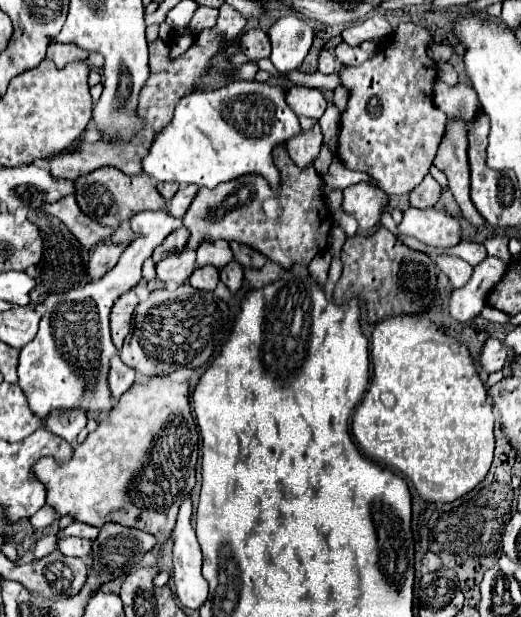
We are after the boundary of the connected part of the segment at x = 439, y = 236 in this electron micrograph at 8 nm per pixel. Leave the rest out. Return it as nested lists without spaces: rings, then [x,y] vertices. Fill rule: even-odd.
[[[406,209],[404,219],[398,225],[398,233],[416,237],[432,247],[452,247],[460,241],[460,225],[444,209]]]

